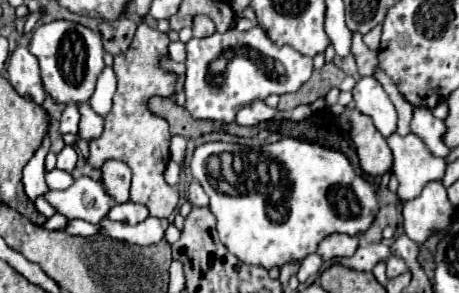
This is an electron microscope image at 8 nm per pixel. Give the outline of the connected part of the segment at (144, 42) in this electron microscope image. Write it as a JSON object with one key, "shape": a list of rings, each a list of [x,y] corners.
{"shape":[[[142,21],[136,29],[134,41],[128,51],[114,57],[114,71],[118,77],[118,91],[114,95],[112,111],[104,117],[104,131],[100,137],[90,139],[90,157],[86,163],[100,169],[108,159],[120,159],[132,169],[130,201],[144,203],[152,217],[170,217],[178,205],[178,189],[164,181],[164,169],[170,161],[170,131],[168,123],[148,111],[148,99],[153,96],[170,97],[176,87],[176,73],[164,71],[160,61],[168,55],[168,35],[150,29]]]}

